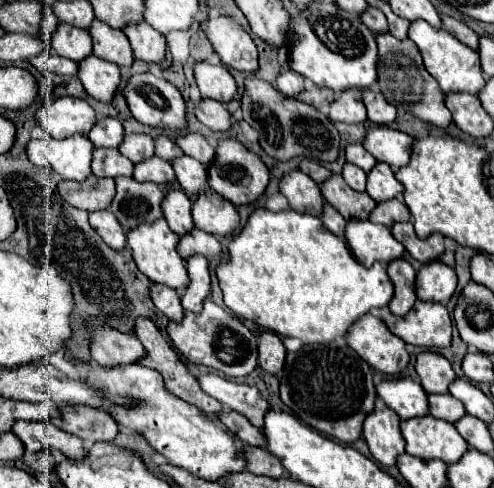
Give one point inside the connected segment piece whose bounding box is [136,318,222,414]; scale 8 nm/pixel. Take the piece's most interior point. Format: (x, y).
(162, 357)

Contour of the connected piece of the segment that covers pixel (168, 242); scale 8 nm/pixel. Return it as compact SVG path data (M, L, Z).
M164 218L152 222L152 224L138 224L136 228L132 228L132 232L126 232L126 244L132 250L132 258L142 274L146 274L152 282L174 288L176 292L184 292L184 288L188 286L186 264L176 252L178 236L168 228Z

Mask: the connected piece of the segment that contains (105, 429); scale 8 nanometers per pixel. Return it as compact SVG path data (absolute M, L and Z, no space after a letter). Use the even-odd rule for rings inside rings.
M82 408L82 412L62 412L62 418L54 420L54 426L82 438L86 444L112 442L120 430L120 426L116 426L116 420L108 412L98 408Z

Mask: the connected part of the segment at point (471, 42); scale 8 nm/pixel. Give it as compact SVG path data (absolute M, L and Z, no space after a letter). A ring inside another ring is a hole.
M440 16L442 18L442 28L446 28L448 32L452 32L460 42L464 42L466 46L470 46L472 50L476 50L478 48L478 34L472 30L472 28L468 28L464 22L460 22L460 20L456 20L456 18L452 18L452 16Z

